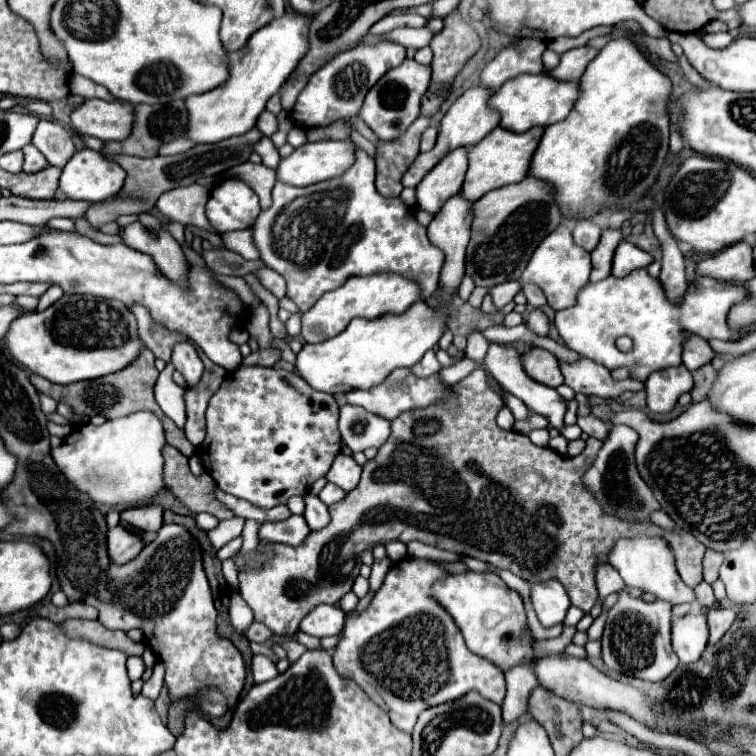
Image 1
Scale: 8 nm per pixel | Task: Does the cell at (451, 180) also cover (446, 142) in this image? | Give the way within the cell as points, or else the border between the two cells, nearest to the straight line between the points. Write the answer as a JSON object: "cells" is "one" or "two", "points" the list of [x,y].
{"cells":"two","points":[[431,171],[451,151],[457,150],[459,147],[467,148]]}

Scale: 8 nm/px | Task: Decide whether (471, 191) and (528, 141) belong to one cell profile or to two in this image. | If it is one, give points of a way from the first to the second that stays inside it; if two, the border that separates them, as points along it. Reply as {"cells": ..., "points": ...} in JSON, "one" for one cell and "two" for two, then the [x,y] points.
{"cells":"one","points":[[491,179],[504,149]]}

